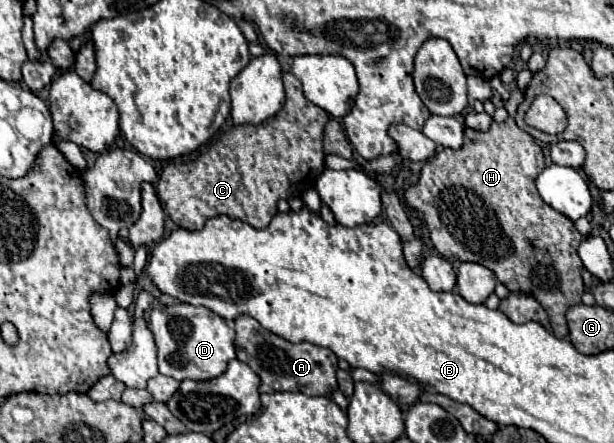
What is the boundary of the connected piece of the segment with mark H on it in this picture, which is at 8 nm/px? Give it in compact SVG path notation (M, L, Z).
M519 89L511 93L505 103L509 117L503 123L493 123L489 131L465 129L465 143L461 149L437 151L435 157L425 163L419 183L405 191L405 201L425 219L429 237L445 259L459 259L463 263L471 261L491 269L497 275L497 281L511 293L531 295L541 303L557 337L569 337L565 313L569 307L581 303L585 291L581 281L583 263L577 255L577 247L585 235L581 235L565 215L551 209L537 193L535 177L543 171L545 157L535 139L515 125L515 113L523 97L525 93Z

